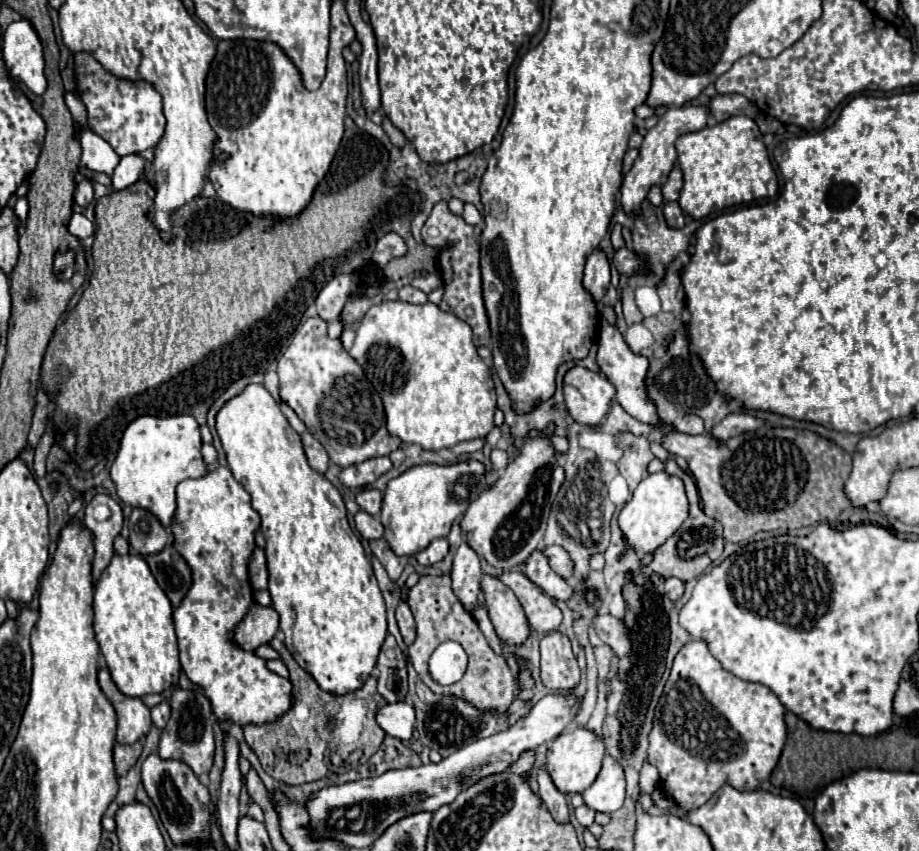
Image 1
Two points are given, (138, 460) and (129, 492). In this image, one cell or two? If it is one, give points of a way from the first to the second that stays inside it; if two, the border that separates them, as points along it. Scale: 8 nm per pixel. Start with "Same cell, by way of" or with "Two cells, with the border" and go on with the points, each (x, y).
Same cell, by way of (137, 494)

